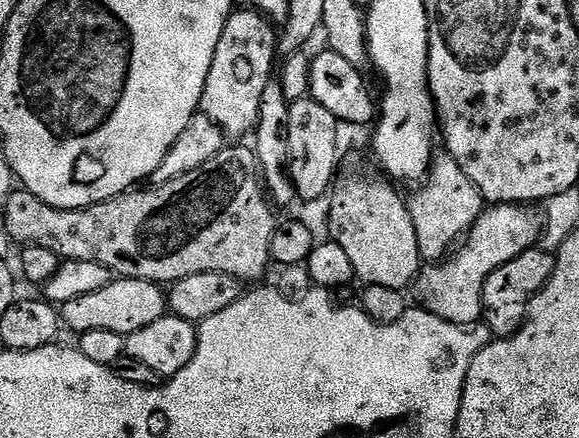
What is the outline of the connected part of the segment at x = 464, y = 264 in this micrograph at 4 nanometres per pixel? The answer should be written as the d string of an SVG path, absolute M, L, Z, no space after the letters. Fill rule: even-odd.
M496 204L488 207L467 233L465 239L442 262L431 262L416 276L413 293L418 307L450 324L474 326L483 318L483 291L493 270L513 262L541 239L541 216L531 206Z

